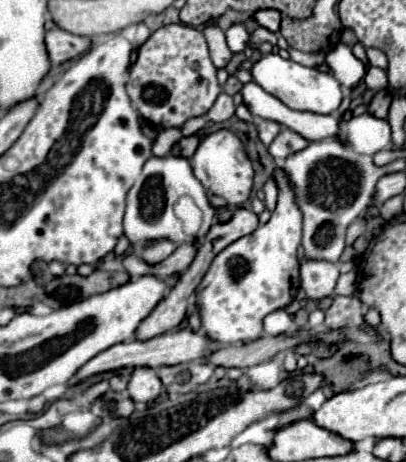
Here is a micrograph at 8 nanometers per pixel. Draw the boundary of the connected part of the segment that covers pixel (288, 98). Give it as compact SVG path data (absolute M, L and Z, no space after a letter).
M265 53L259 61L251 67L251 77L257 85L261 85L267 93L281 99L287 107L297 111L311 111L311 113L333 113L341 99L341 85L331 73L323 73L313 67L299 65L291 59L283 59L279 53Z

